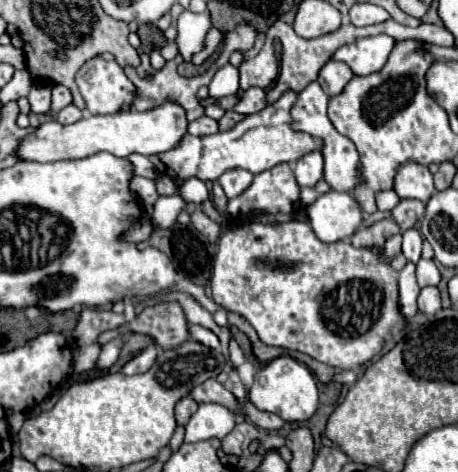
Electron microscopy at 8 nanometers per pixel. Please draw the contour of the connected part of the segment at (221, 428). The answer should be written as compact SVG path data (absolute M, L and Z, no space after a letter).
M202 403L186 425L184 443L196 443L204 439L224 439L234 429L234 413L216 403Z

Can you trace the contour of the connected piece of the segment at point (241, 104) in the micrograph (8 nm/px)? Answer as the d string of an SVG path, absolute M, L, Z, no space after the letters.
M250 87L248 91L244 91L244 97L234 105L234 111L242 113L242 115L250 115L250 113L258 113L266 107L266 93L260 87Z

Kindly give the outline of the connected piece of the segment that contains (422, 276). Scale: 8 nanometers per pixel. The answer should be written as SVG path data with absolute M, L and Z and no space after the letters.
M420 259L416 263L416 279L418 279L420 287L438 285L440 283L440 271L438 271L436 263L428 261L428 259Z

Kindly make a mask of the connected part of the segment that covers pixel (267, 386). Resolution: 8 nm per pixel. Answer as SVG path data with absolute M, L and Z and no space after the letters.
M276 357L262 365L254 377L254 383L248 391L248 399L262 411L280 415L284 421L306 421L318 409L318 387L308 367L298 363L292 357Z

